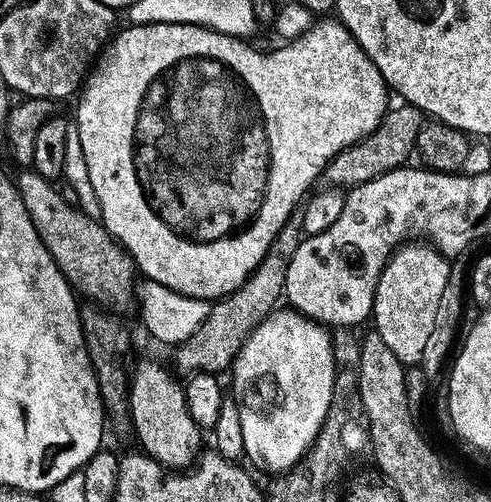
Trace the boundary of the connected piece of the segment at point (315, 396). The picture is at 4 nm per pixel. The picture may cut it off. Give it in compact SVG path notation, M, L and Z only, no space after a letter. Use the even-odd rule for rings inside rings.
M295 309L277 310L249 337L236 358L235 402L240 406L245 456L272 473L287 473L314 446L330 411L338 366L329 328Z

